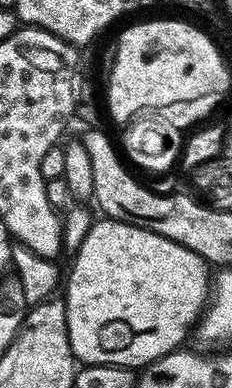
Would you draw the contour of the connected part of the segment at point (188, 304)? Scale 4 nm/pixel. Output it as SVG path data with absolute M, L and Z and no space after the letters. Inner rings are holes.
M97 221L75 258L80 279L66 293L68 330L75 330L76 338L84 338L84 350L88 350L84 366L117 366L123 362L129 368L143 368L170 356L187 343L188 333L197 329L210 301L209 263L190 248L131 222Z

